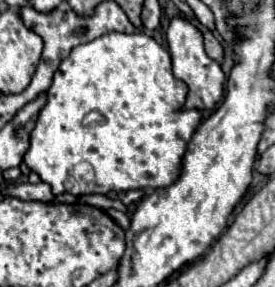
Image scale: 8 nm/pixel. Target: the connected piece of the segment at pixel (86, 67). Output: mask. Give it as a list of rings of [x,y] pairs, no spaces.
[[[112,32],[76,46],[70,56],[62,60],[46,94],[48,102],[32,130],[30,150],[26,152],[24,162],[52,186],[54,196],[62,192],[84,196],[106,194],[110,190],[124,192],[170,186],[180,176],[186,144],[202,120],[200,110],[182,110],[188,86],[174,78],[170,54],[152,36],[142,32]]]

